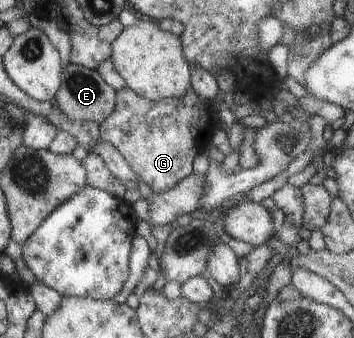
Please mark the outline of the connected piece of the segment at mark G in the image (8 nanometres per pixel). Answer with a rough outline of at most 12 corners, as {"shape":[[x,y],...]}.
{"shape":[[117,91],[99,125],[153,191],[193,173],[213,123],[180,100]]}

